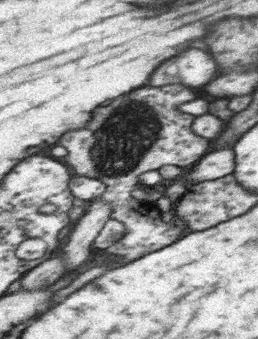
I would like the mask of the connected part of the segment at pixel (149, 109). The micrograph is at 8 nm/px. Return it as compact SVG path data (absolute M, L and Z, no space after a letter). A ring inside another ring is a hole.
M184 85L142 87L140 91L112 101L108 107L96 109L96 115L88 127L80 131L68 131L62 135L62 141L57 143L67 152L62 161L75 174L99 179L107 185L106 193L100 200L113 205L111 219L121 221L128 231L126 237L108 251L112 255L120 255L124 263L168 247L182 237L182 231L174 223L164 223L160 213L154 209L152 213L144 215L144 203L135 199L132 191L138 189L142 182L141 175L146 171L156 171L167 165L189 167L210 151L210 141L198 137L192 129L194 115L178 111L178 105L194 99L196 93Z

